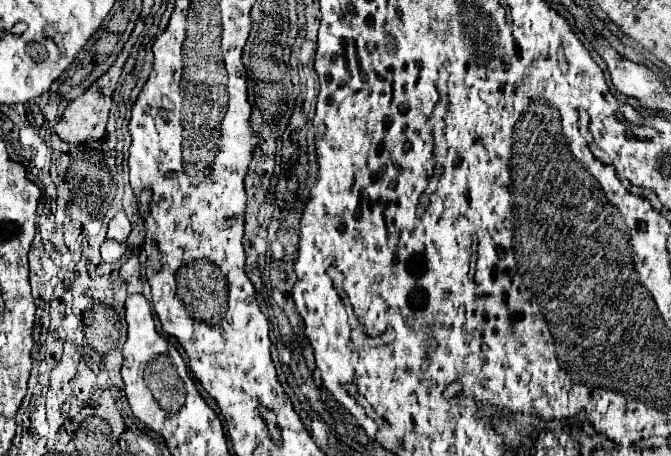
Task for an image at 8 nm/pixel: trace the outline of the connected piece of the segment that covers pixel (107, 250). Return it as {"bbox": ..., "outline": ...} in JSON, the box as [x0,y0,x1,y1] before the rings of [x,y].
{"bbox":[102,239,126,263],"outline":[[[108,239],[108,241],[102,245],[102,257],[104,257],[108,263],[118,261],[124,251],[126,251],[126,245],[124,245],[124,243],[118,243],[118,241],[110,241],[110,239]]]}

